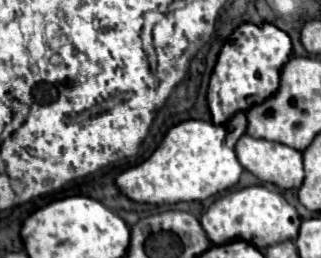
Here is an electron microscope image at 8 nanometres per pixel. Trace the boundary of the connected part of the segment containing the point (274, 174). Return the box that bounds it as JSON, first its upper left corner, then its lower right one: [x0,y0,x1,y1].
[236,134,304,188]

